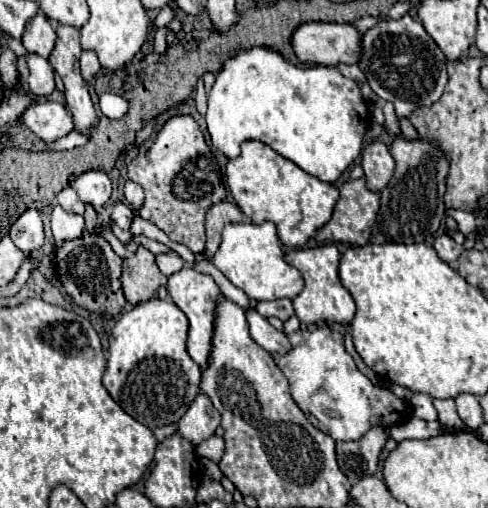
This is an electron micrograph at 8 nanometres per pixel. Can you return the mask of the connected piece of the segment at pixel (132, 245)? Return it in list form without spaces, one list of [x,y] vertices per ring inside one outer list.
[[[103,230],[101,235],[110,243],[112,249],[121,258],[133,257],[139,247],[133,240],[125,246],[111,231]]]

